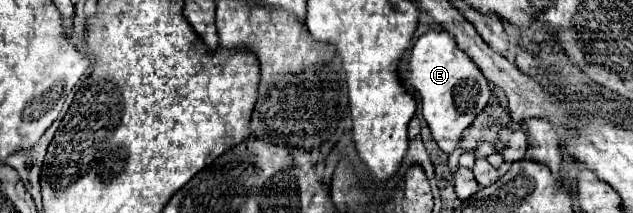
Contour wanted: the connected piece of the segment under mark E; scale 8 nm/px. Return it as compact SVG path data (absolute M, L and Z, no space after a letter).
M430 29L424 33L410 55L410 77L412 89L420 95L422 115L432 131L438 147L450 155L462 137L462 131L474 121L474 117L488 105L492 89L488 79L480 73L476 63L456 45L452 33Z

